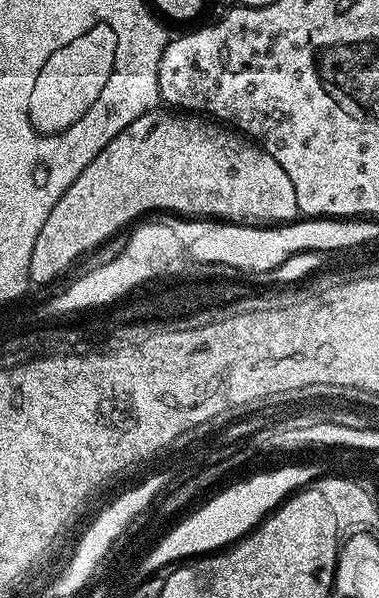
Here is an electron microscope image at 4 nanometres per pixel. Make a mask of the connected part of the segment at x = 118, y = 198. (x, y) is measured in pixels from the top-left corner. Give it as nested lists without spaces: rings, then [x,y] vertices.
[[[156,107],[141,115],[141,119],[133,119],[133,123],[112,139],[101,155],[97,155],[97,159],[93,159],[77,179],[73,179],[73,183],[69,183],[65,195],[57,199],[57,207],[49,211],[49,219],[45,219],[41,232],[37,234],[37,243],[33,243],[33,255],[29,259],[30,284],[49,284],[82,253],[97,248],[118,229],[125,228],[134,217],[150,209],[172,209],[175,212],[172,214],[190,215],[195,219],[222,219],[227,223],[258,223],[260,226],[294,222],[300,216],[293,183],[273,155],[206,116]]]

